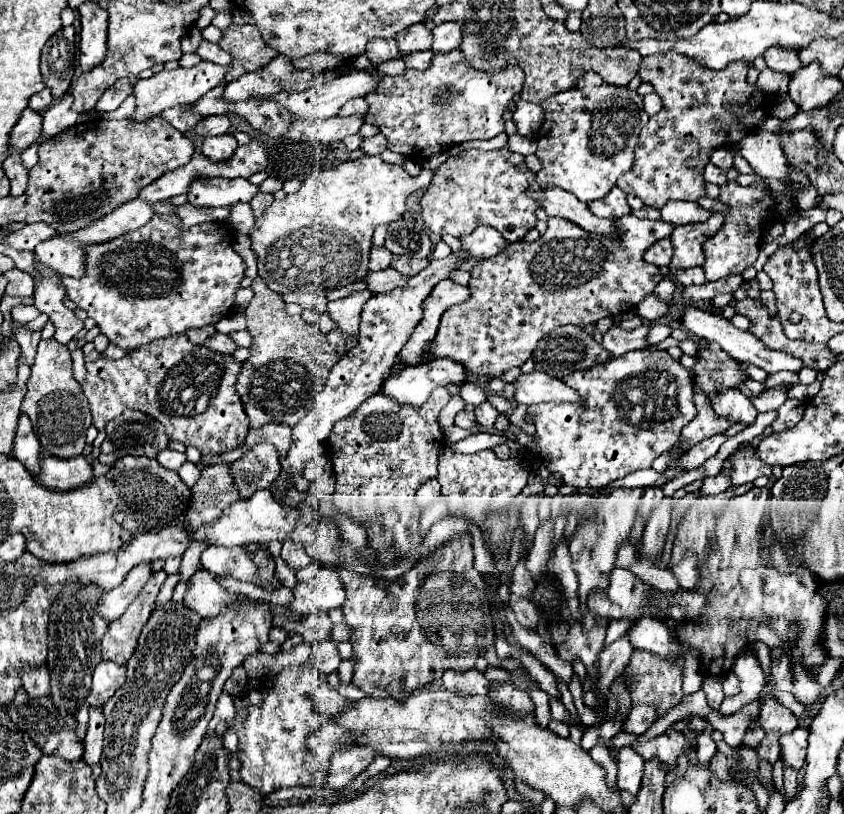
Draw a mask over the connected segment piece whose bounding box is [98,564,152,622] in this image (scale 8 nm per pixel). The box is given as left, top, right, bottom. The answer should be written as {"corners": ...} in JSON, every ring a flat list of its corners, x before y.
{"corners":[[140,564,140,566,132,568,120,586,116,586,114,590,106,590,100,596,98,614,110,622,118,620,118,616,124,614,128,604,138,596,138,592,142,590,142,584,146,584,150,574,152,574,150,564]]}

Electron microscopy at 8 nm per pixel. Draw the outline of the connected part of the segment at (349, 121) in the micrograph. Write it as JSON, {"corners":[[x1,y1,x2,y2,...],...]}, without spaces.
{"corners":[[352,114,348,118,340,118,340,116,334,116,334,118,328,118,320,124,316,124,314,128,314,140,342,140,350,134,356,134,360,130,360,126,364,124,364,116,362,114]]}

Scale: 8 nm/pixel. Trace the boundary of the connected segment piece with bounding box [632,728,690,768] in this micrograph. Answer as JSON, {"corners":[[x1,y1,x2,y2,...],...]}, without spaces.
{"corners":[[674,728,666,730,664,734,656,736,656,738,650,738,648,742,642,742,642,740,636,738,634,744,632,744,632,748,636,752,640,752,646,760,658,758,662,762,668,762,670,768,676,764,676,756,682,750,686,750,688,746,690,746,690,742,684,738,684,734,678,732,678,730,674,730]]}

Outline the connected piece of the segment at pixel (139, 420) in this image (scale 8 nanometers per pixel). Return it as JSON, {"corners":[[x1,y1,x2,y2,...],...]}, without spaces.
{"corners":[[126,410,106,426,106,440,102,442,102,452,116,454,118,458,126,454,156,458,156,454,168,448,168,436,152,416,138,410]]}

